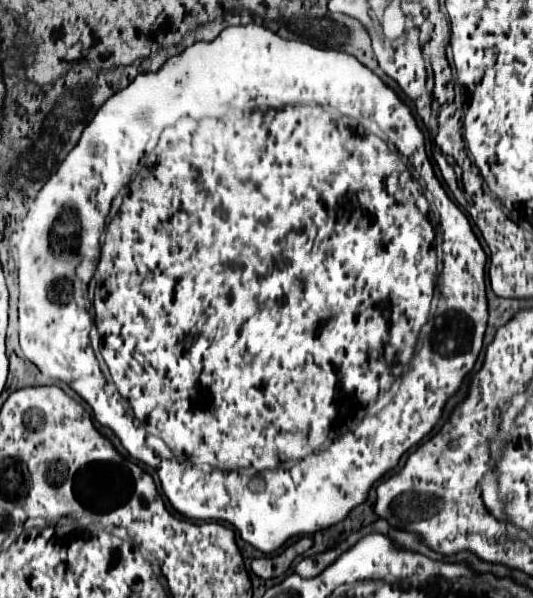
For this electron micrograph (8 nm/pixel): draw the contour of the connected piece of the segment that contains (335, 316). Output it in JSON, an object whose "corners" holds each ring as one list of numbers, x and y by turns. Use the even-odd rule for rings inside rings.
{"corners":[[246,24,246,26,228,26,228,28,226,28,226,30,222,30,222,32,220,32,220,34,218,34,218,38,216,38,216,40,212,40,212,42,196,42,196,44,192,44,192,46,190,46,190,48,186,48,186,50,184,50,184,52,182,52,182,54,180,54,180,56,176,56,176,58,170,58,170,60,168,60,168,62,166,62,166,64,164,64,164,66,162,66,162,68,160,68,160,70,158,70,158,72,148,72,148,74,138,74,138,76,136,76,136,78,134,78,134,80,132,80,132,82,130,82,130,84,128,84,128,86,126,86,126,88,124,88,124,90,120,90,120,92,116,92,116,94,114,94,114,96,112,96,112,98,110,98,110,100,106,100,106,102,104,102,104,104,102,104,102,106,100,106,100,110,98,110,98,112,96,112,96,116,94,116,94,118,92,118,92,122,90,122,90,124,88,124,88,126,86,126,86,128,84,128,84,132,82,132,82,136,80,136,80,140,78,140,78,144,76,144,76,146,74,146,74,148,72,148,72,152,70,152,70,154,68,154,68,156,66,156,66,160,64,160,64,162,62,162,62,164,60,164,60,168,58,168,58,170,56,170,56,174,54,174,54,176,52,176,52,178,50,178,50,180,48,180,48,182,46,182,46,184,44,184,44,188,42,188,42,190,40,190,40,192,38,192,38,196,36,196,36,198,34,198,34,202,32,202,32,206,30,206,30,212,28,212,28,216,26,216,26,220,24,220,24,228,22,228,22,238,20,238,20,250,18,250,18,254,20,254,20,258,18,258,18,286,20,286,20,296,18,296,18,312,20,312,20,348,22,348,22,352,24,352,24,356,26,356,26,358,28,358,28,360,30,360,30,362,32,362,32,364,34,364,34,366,36,366,36,368,38,368,38,370,40,370,40,372,42,372,42,374,44,374,44,376,48,376,48,378,52,378,52,380,60,380,60,382,66,382,66,384,68,384,68,386,70,386,70,388,72,388,72,390,74,390,74,392,76,392,76,394,78,394,78,396,80,396,80,398,82,398,82,400,84,400,84,402,86,402,86,404,88,404,88,406,90,406,90,408,92,408,92,414,94,414,94,418,96,418,96,420,98,420,98,422,100,422,100,424,102,424,102,426,104,426,104,428,108,428,108,430,112,430,112,434,114,434,114,436,116,436,116,438,118,438,118,440,120,440,120,444,122,444,122,446,124,446,124,448,126,448,126,450,128,450,128,454,130,454,130,456,132,456,132,458,134,458,134,460,140,460,140,462,144,462,144,464,146,464,146,466,150,466,150,468,154,468,154,470,156,470,156,472,157,472,157,475,158,475,158,478,160,478,160,484,162,484,162,492,164,492,164,496,166,496,166,498,168,498,168,500,170,500,170,504,172,504,172,506,174,506,174,508,176,508,176,510,178,510,178,512,180,512,180,514,184,514,184,516,188,516,188,518,192,518,192,520,220,520,220,522,228,522,228,524,232,524,232,526,234,526,234,528,236,528,236,530,238,530,238,532,240,532,240,536,242,536,242,540,244,540,244,542,248,542,248,544,252,544,252,546,254,546,254,548,258,548,258,550,260,550,260,552,264,552,264,554,270,554,270,552,274,552,274,550,278,550,278,548,280,548,280,546,282,546,282,544,284,544,284,542,286,542,286,540,288,540,288,538,290,538,290,536,298,536,298,534,314,534,314,532,316,532,316,530,322,530,322,528,328,528,328,526,332,526,332,524,336,524,336,522,340,522,340,520,344,520,344,518,346,518,346,514,348,514,348,512,350,512,350,510,352,510,352,508,354,508,354,506,358,506,358,504,362,504,362,502,364,502,364,500,366,500,366,496,368,496,368,490,370,490,370,486,372,486,372,484,374,484,374,482,376,482,376,480,378,480,378,478,382,478,382,476,384,476,384,474,386,474,386,472,388,472,388,470,392,470,392,468,394,468,394,466,396,466,396,464,398,464,398,460,400,460,400,456,402,456,402,454,404,454,404,452,406,452,406,450,408,450,408,448,412,448,412,446,414,446,414,444,418,444,418,442,420,442,420,440,422,440,422,438,424,438,424,436,426,436,426,434,428,434,428,432,430,432,430,430,432,430,432,428,434,428,434,426,436,426,436,424,438,424,438,422,440,422,440,418,442,418,442,414,444,414,444,404,446,404,446,400,448,400,448,398,450,398,450,396,454,396,454,394,456,394,456,390,458,390,458,388,460,388,460,386,462,386,462,380,464,380,464,376,466,376,466,374,468,374,468,372,470,372,470,370,472,370,472,368,474,368,474,364,476,364,476,358,478,358,478,354,480,354,480,350,482,350,482,338,484,338,484,330,486,330,486,320,488,320,488,310,486,310,486,284,484,284,484,266,486,266,486,254,484,254,484,250,482,250,482,246,480,246,480,242,478,242,478,238,476,238,476,236,474,236,474,232,472,232,472,226,470,226,470,221,469,221,469,219,468,219,468,218,466,218,466,216,464,216,464,214,462,214,462,212,460,212,460,208,458,208,458,205,457,205,457,204,456,204,456,203,455,203,455,202,454,202,454,201,453,201,453,200,452,200,452,199,451,199,451,198,450,198,450,197,449,197,449,196,448,196,448,195,447,195,447,193,446,193,446,191,445,191,445,189,444,189,444,187,443,187,443,186,442,186,442,185,441,185,441,183,440,183,440,182,439,182,439,180,436,180,436,176,434,176,434,170,432,170,432,164,430,164,430,160,428,160,428,156,426,156,426,150,424,150,424,136,422,136,422,132,420,132,420,128,418,128,418,126,416,126,416,120,414,120,414,116,412,116,412,112,410,112,410,108,408,108,408,106,406,106,406,104,404,104,404,102,402,102,402,100,400,100,400,98,398,98,398,96,396,96,396,92,394,92,394,90,390,90,390,88,388,88,388,86,386,86,386,84,384,84,384,82,382,82,382,80,380,80,380,78,378,78,378,76,376,76,376,74,372,74,372,70,368,70,368,68,364,68,364,66,362,66,362,64,360,64,360,62,358,62,358,60,356,60,356,58,352,58,352,56,348,56,348,54,344,54,344,52,338,52,338,50,322,50,322,48,314,48,314,46,310,46,310,44,304,44,304,42,296,42,296,40,284,40,284,38,280,38,280,36,278,36,278,34,274,34,274,32,272,32,272,30,266,30,266,28,262,28,262,26,258,26,258,24],[169,120,171,120,171,122,172,122,172,123,173,123,173,124,174,124,174,123,175,123,175,122,176,122,176,124,174,124,174,126,170,126,170,128,164,128,164,132,162,132,162,136,160,136,160,138,159,138,159,135,160,135,160,134,161,134,161,130,162,130,162,126,166,126,166,125,167,125,167,123,169,123],[114,136,120,136,120,142,116,142,116,150,114,150],[416,178,418,178,418,180,422,180,422,182,424,182,424,184,426,184,426,188,428,188,428,190,430,190,430,192,432,192,432,194,434,194,434,203,436,203,436,204,438,204,438,206,436,206,436,212,438,212,438,216,440,216,440,224,438,224,438,234,436,234,436,232,434,232,434,226,436,226,436,220,434,220,434,218,430,218,430,216,428,216,428,214,430,214,430,206,428,206,428,202,426,202,426,198,424,198,424,194,422,194,422,186,420,186,420,182,418,182,418,180,416,180],[126,184,128,184,128,194,126,194,126,196,124,196,124,200,122,200,122,206,120,206,120,210,118,210,118,214,116,214,116,216,114,216,114,218,112,218,112,220,110,220,110,224,108,224,108,228,106,228,106,240,104,240,104,244,102,244,102,248,100,248,100,260,98,260,98,268,96,268,96,274,94,274,94,278,96,278,96,282,98,282,98,288,96,288,96,294,94,294,94,310,96,310,96,328,98,328,98,334,100,334,100,354,102,354,102,358,104,358,104,362,106,362,106,364,100,364,100,363,99,363,99,361,98,361,98,359,97,359,97,358,96,358,96,356,95,356,95,354,94,354,94,352,92,352,92,347,91,347,91,345,90,345,90,330,92,330,92,318,90,318,90,312,88,312,88,308,90,308,90,300,88,300,88,282,90,282,90,278,88,278,88,256,92,256,92,252,94,252,94,250,92,250,92,236,100,236,100,232,101,232,101,233,102,233,102,228,104,228,104,226,106,226,106,216,108,216,108,212,110,212,110,204,112,204,112,200,114,200,114,198,116,198,116,194,118,194,118,192,120,192,120,190,122,190,122,188,124,188,124,186,126,186],[436,258,438,258,438,262,440,262,440,264,442,264,442,270,440,270,440,274,438,274,438,284,436,284],[434,284,436,284,436,292,438,292,438,298,434,298,434,300,432,300,432,294,434,294],[404,364,408,364,408,368,406,368,406,370,404,370,404,376,402,376,402,378,400,378,400,386,398,386,398,392,396,392,396,394,394,394,394,398,392,398,392,402,390,402,390,404,388,404,388,406,384,406,384,408,382,408,382,410,380,410,380,412,378,412,378,414,374,414,374,416,366,416,366,418,364,418,364,414,366,414,366,402,376,402,376,398,378,398,378,396,380,396,380,394,384,394,384,392,386,392,386,388,388,388,388,386,384,386,384,374,392,374,392,380,394,380,394,378,396,378,396,374,398,374,398,372,400,372,400,368,402,368,402,366,404,366],[150,436,158,436,158,438,160,438,160,440,162,440,162,442,164,442,164,444,166,444,166,446,168,446,168,448,170,448,170,452,172,452,172,458,160,458,160,456,158,456,158,454,156,454,156,448,154,448,154,446,152,446,152,440,150,440],[254,474,260,474,260,478,262,478,262,480,264,480,264,488,254,488,254,486,252,486,252,478,254,478]]}

